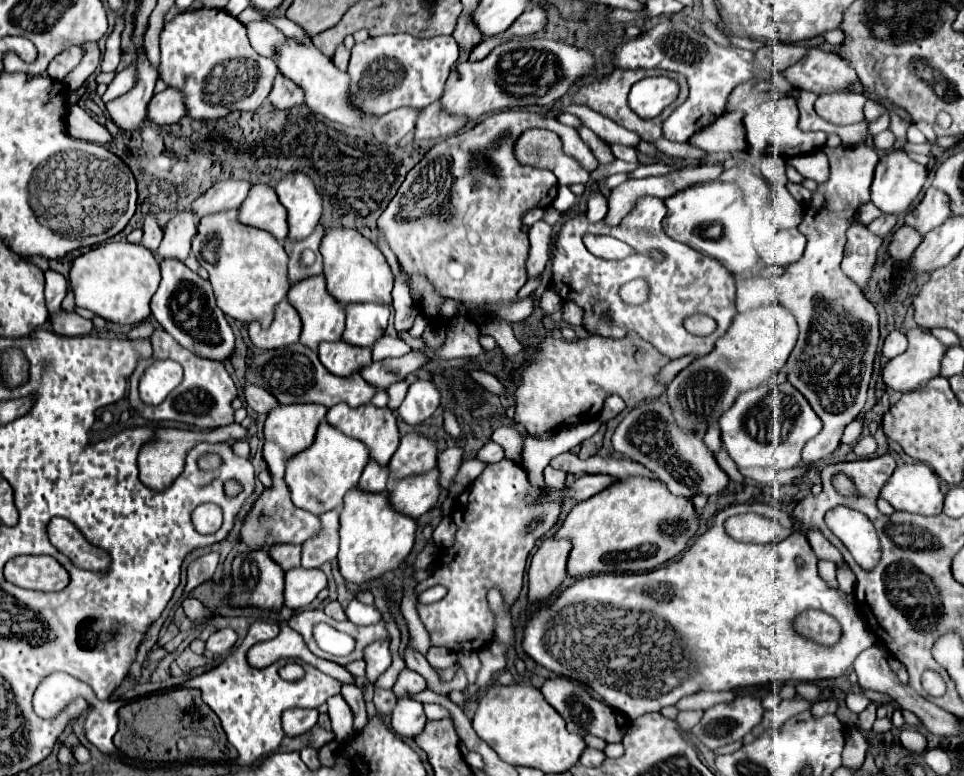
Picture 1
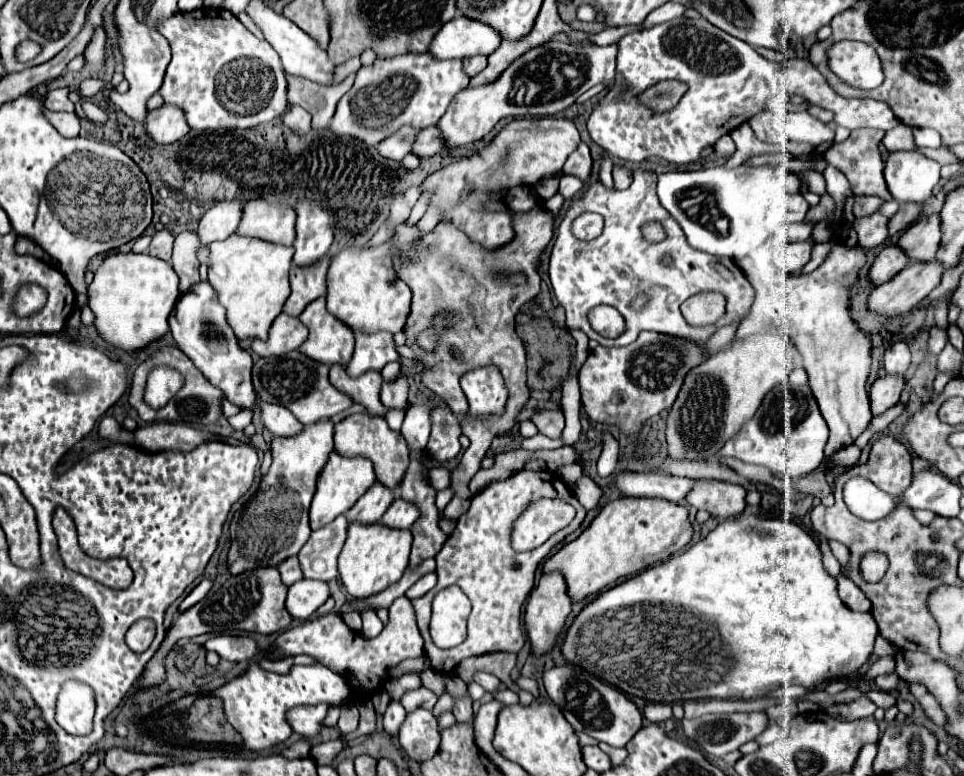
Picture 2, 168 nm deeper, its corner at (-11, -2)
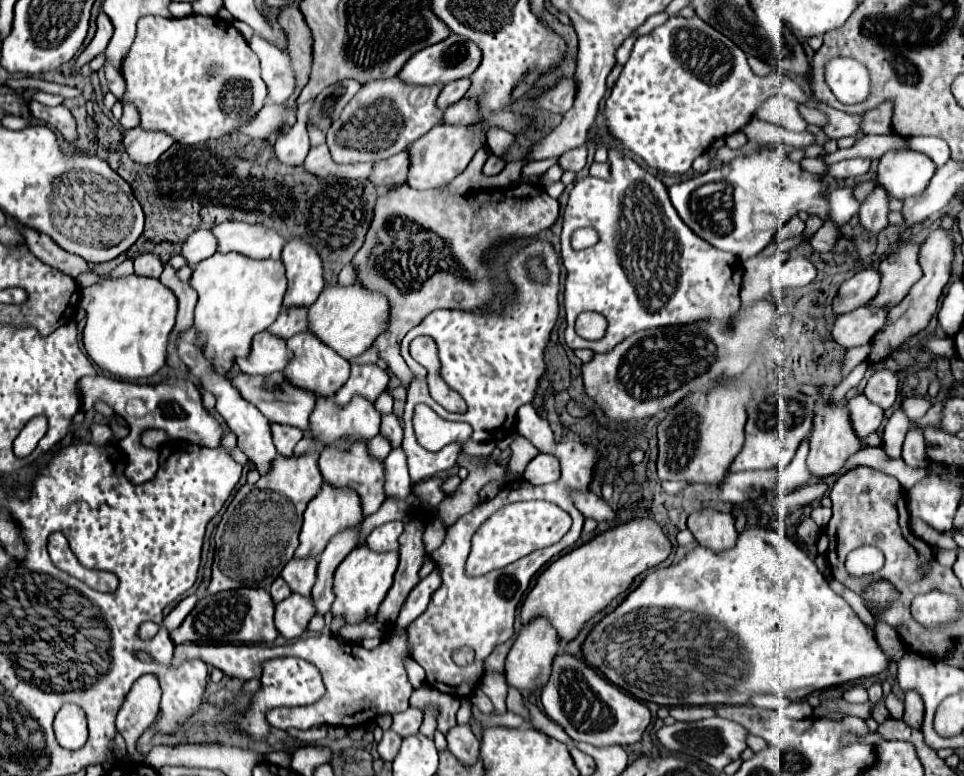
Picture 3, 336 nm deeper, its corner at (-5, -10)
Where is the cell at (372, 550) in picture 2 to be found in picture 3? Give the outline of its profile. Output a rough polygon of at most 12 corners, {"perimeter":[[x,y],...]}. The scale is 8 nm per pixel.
{"perimeter":[[354,548],[334,574],[332,616],[360,624],[392,586],[398,552]]}

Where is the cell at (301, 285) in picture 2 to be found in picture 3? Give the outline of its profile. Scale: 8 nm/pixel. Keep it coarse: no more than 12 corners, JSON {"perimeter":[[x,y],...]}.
{"perimeter":[[306,308],[284,310],[268,328],[288,340],[306,330]]}

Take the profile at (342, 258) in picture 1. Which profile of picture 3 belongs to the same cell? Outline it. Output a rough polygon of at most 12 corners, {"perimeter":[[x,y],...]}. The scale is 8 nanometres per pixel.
{"perimeter":[[360,284],[326,286],[308,330],[342,358],[386,328],[386,296]]}

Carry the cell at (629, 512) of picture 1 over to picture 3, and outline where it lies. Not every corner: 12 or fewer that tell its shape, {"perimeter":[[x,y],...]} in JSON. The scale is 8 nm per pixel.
{"perimeter":[[634,518],[552,562],[520,622],[560,642],[666,560],[670,540]]}

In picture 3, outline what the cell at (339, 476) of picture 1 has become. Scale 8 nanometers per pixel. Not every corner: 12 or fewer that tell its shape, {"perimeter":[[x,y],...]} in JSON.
{"perimeter":[[322,490],[308,502],[294,558],[320,556],[362,524],[358,494]]}

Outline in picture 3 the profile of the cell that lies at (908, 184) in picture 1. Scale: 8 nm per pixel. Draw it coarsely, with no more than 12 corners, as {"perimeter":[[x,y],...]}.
{"perimeter":[[914,150],[888,152],[878,182],[898,200],[922,194],[934,162]]}

